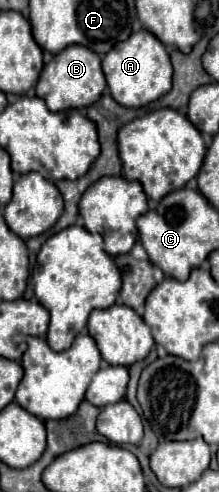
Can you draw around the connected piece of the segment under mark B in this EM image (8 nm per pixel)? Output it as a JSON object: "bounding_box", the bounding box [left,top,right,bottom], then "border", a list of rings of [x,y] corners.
{"bounding_box":[37,45,105,111],"border":[[[71,45],[57,53],[43,69],[37,83],[37,97],[41,97],[49,111],[65,111],[65,109],[85,109],[99,101],[105,89],[105,77],[101,71],[101,61],[97,53],[87,47]]]}

